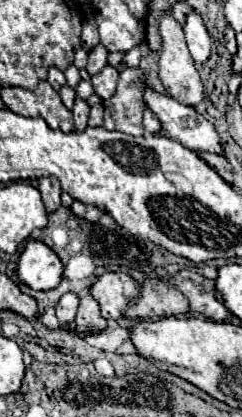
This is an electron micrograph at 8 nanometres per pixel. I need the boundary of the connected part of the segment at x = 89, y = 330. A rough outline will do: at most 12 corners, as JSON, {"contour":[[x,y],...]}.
{"contour":[[89,293],[81,295],[77,333],[99,335],[107,321]]}

